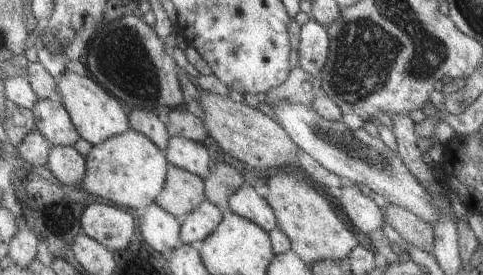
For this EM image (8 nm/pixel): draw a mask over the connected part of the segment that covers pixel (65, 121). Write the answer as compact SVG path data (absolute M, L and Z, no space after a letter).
M39 100L32 107L36 129L39 130L53 146L73 146L80 138L70 115L61 101Z

